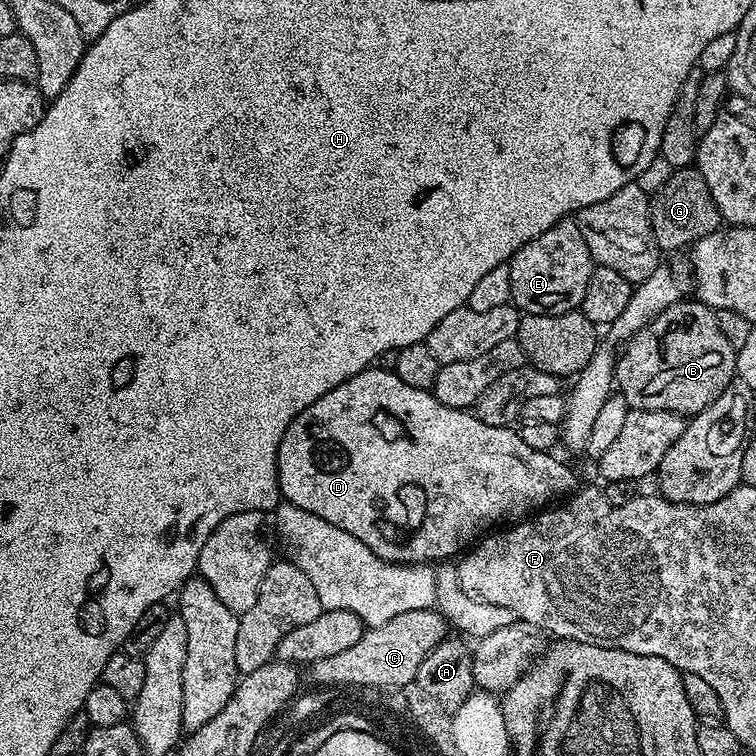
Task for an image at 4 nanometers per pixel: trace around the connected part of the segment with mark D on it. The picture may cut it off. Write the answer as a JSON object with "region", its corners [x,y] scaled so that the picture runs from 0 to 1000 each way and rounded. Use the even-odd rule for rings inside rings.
{"region":[[[496,484],[468,495],[468,500],[452,505],[452,511],[442,511],[442,516],[426,521],[421,532],[405,537],[399,548],[386,554],[378,574],[373,574],[373,585],[368,590],[365,620],[370,653],[380,665],[399,675],[410,675],[410,680],[421,680],[421,685],[447,696],[447,701],[458,701],[458,706],[468,706],[474,717],[489,722],[489,728],[495,728],[500,738],[512,741],[516,746],[570,747],[573,743],[597,742],[607,737],[626,717],[634,716],[647,701],[657,696],[681,694],[700,680],[750,657],[765,646],[762,630],[757,626],[754,615],[745,614],[730,598],[705,595],[697,585],[690,585],[681,565],[643,563],[643,558],[634,556],[623,544],[585,537],[585,532],[579,532],[579,526],[571,522],[567,515],[537,511],[537,505],[526,500],[522,489]]]}

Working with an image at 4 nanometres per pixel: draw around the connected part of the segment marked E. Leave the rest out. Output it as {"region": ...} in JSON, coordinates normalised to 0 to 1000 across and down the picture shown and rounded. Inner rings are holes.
{"region":[[[747,288],[728,299],[728,304],[712,310],[712,315],[696,320],[680,335],[671,352],[675,357],[676,401],[700,418],[734,418],[766,409],[786,345],[780,325],[775,325],[775,315],[770,315],[770,304],[761,290]]]}

